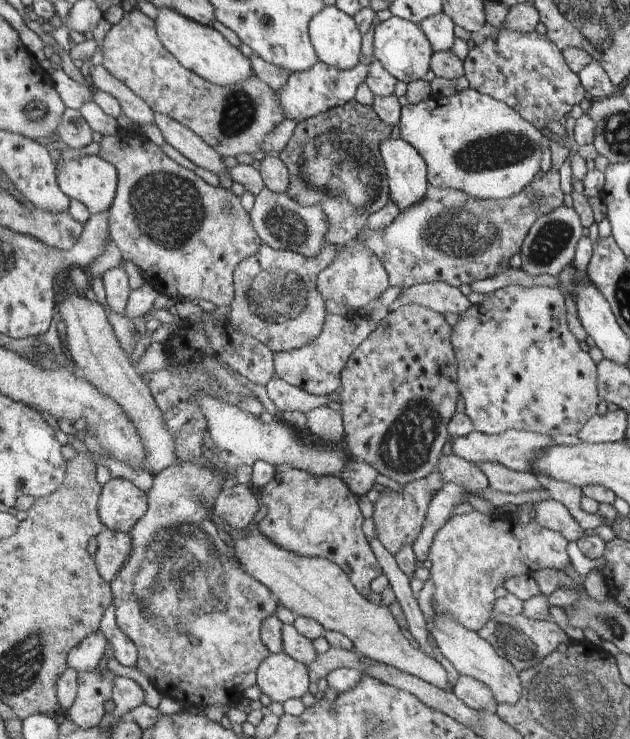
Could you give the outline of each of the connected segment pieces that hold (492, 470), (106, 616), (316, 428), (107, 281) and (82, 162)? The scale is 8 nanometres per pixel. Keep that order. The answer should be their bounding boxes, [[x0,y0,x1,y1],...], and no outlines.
[[479,462,545,494],[99,604,138,667],[306,405,344,442],[102,264,131,315],[60,155,118,215]]

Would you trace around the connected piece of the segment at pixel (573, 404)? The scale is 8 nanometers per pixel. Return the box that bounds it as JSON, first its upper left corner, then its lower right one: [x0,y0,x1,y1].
[452,285,600,435]

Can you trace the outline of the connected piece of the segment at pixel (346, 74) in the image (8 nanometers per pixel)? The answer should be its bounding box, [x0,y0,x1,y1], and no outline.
[277,61,368,122]

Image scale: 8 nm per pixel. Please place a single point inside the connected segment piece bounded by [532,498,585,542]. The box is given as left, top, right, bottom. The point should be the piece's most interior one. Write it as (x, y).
(551, 514)

